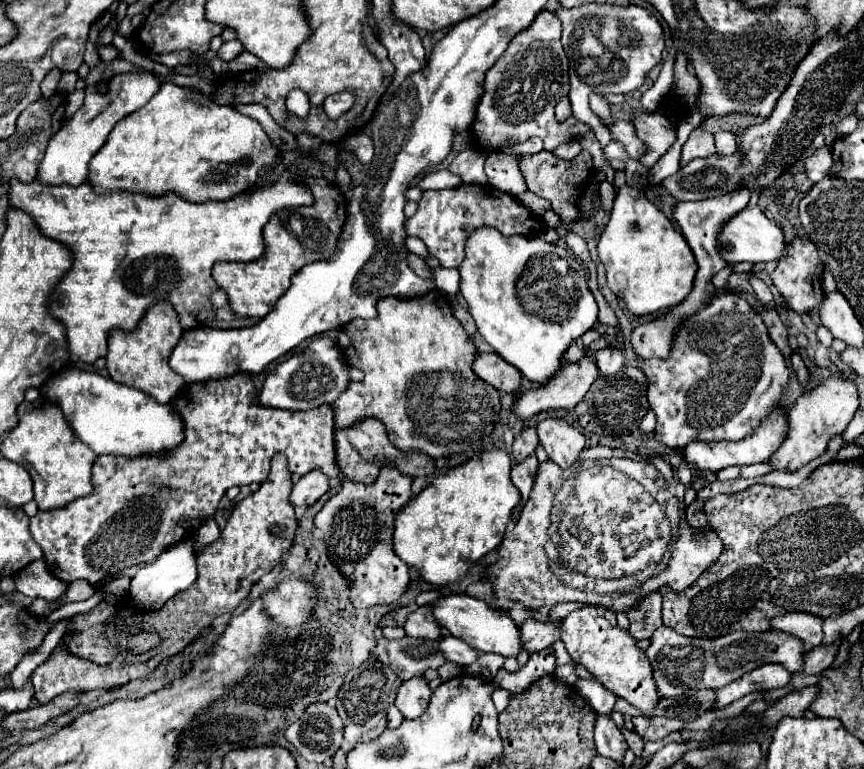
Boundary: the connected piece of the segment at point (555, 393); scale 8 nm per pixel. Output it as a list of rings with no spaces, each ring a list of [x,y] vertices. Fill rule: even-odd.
[[[585,357],[579,363],[565,363],[555,379],[551,379],[547,385],[529,389],[517,397],[515,415],[525,421],[541,411],[573,409],[577,403],[581,403],[597,377],[597,365],[591,357]]]

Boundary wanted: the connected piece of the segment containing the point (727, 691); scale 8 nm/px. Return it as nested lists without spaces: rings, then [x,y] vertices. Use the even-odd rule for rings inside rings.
[[[769,663],[765,667],[757,667],[749,673],[745,673],[741,679],[721,687],[721,691],[715,691],[715,705],[713,709],[723,709],[735,699],[741,699],[747,693],[753,691],[769,691],[777,687],[787,687],[791,681],[791,673],[785,671],[785,667],[777,663]]]

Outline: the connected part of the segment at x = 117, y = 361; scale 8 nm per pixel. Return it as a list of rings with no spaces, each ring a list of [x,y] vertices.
[[[157,303],[153,305],[145,317],[141,319],[139,327],[135,331],[111,331],[109,333],[109,353],[107,353],[107,371],[113,381],[135,387],[157,399],[157,403],[169,403],[179,387],[183,385],[181,375],[177,375],[169,367],[169,355],[173,347],[181,339],[181,325],[177,319],[177,313],[171,305],[167,303]]]

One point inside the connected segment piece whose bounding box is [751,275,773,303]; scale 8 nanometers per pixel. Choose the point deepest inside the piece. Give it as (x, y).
(761, 289)

